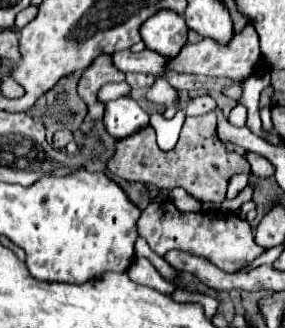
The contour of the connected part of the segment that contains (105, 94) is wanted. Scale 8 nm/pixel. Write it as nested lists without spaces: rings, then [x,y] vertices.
[[[118,82],[118,84],[106,84],[100,88],[98,92],[98,98],[102,102],[110,102],[110,100],[116,100],[124,94],[130,94],[130,84],[128,82]]]

